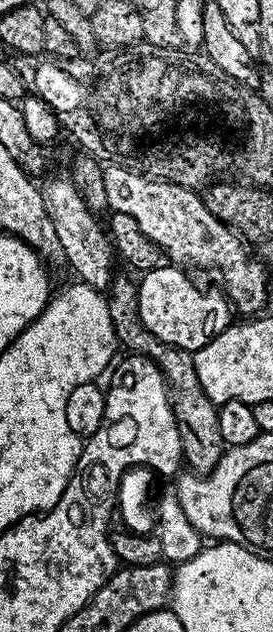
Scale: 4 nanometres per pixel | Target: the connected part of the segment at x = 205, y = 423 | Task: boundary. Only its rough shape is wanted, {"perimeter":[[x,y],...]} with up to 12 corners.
{"perimeter":[[113,275],[110,322],[129,353],[164,375],[182,460],[207,476],[224,457],[217,405],[193,353],[162,343],[138,314],[138,284]]}

